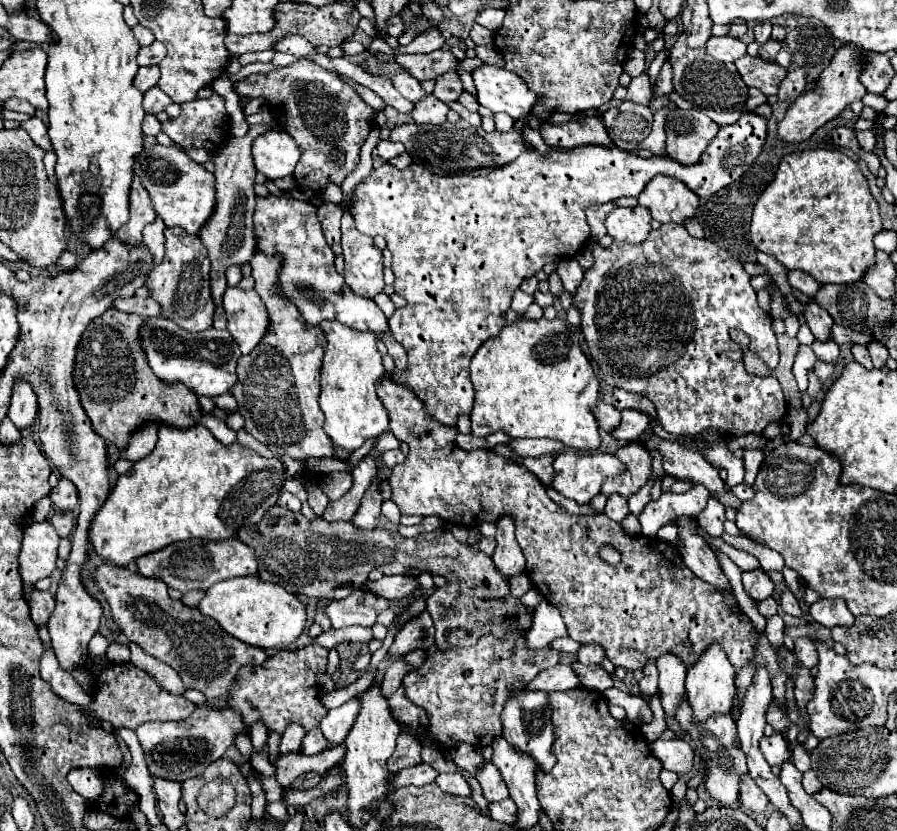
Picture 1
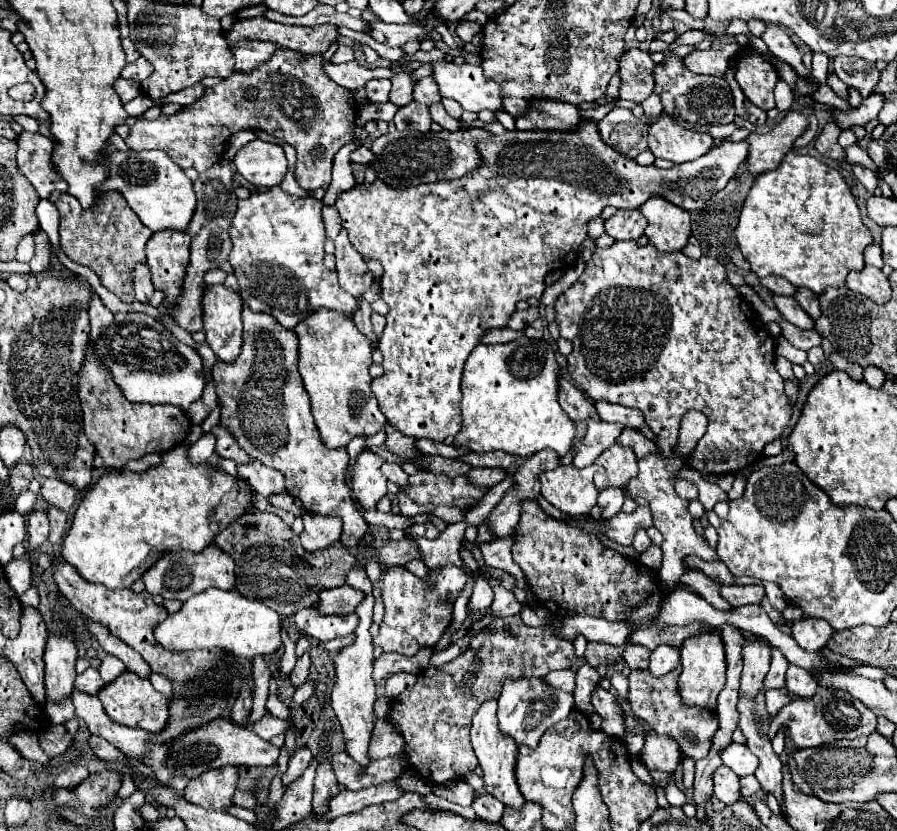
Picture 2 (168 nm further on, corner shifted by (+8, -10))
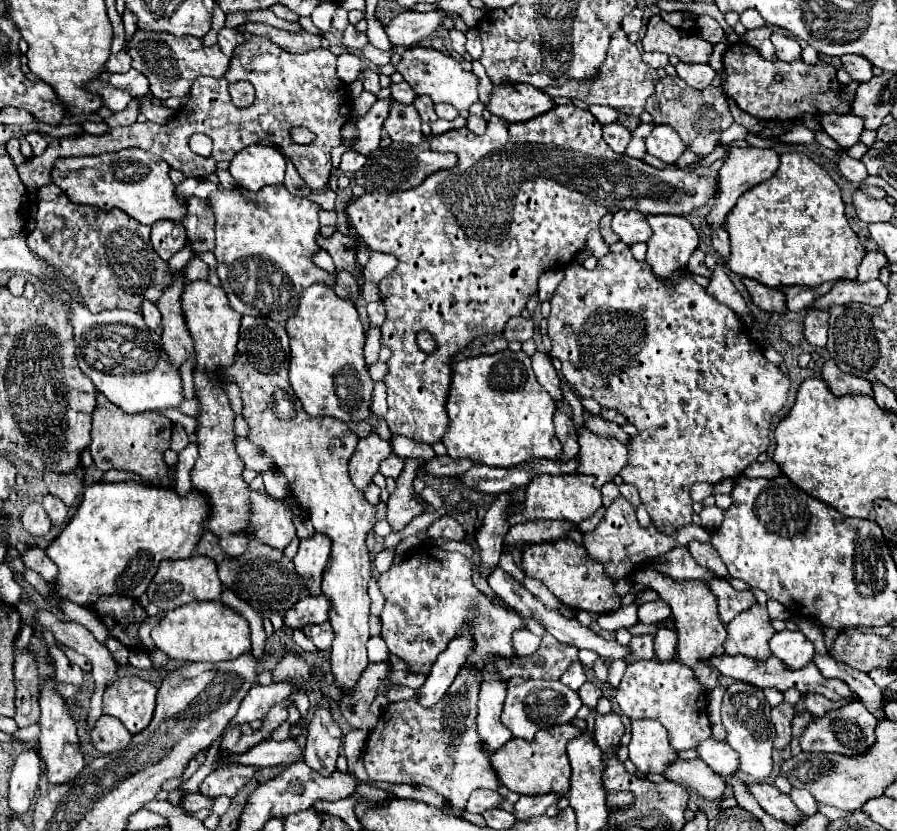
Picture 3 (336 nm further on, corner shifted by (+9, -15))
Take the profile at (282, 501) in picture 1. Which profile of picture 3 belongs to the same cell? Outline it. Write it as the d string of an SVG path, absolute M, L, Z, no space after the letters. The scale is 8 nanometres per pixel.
M251 490L251 506L253 506L251 518L253 536L277 550L287 548L289 542L297 536L291 520L293 518L291 508L285 506L283 502L257 494L257 490Z

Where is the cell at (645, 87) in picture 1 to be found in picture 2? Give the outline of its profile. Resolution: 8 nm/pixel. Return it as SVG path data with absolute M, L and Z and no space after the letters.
M630 49L628 53L624 53L620 59L620 99L642 103L654 89L654 65L656 63L652 61L652 57L640 49Z

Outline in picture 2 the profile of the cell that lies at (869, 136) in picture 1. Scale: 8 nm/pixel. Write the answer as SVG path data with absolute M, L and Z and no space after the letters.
M858 163L852 165L852 171L854 171L856 179L858 179L870 193L874 193L874 189L876 189L876 175L874 175L874 171L872 171L872 169L866 169L866 167L858 165Z

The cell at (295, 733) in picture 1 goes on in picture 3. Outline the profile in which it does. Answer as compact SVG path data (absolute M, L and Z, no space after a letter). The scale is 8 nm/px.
M194 793L183 799L182 806L185 810L192 812L196 812L204 808L212 810L213 801L200 793Z

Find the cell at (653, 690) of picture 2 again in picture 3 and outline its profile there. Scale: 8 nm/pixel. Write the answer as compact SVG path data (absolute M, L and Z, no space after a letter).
M633 662L617 688L615 696L621 712L635 718L657 720L669 732L669 744L675 750L695 748L701 740L711 736L711 724L707 718L707 692L697 684L693 670L681 662Z

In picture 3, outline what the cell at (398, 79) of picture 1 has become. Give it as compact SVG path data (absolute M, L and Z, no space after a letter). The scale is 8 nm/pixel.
M369 68L363 70L363 88L373 92L373 94L377 94L381 90L381 86L379 86L379 74L369 70Z

